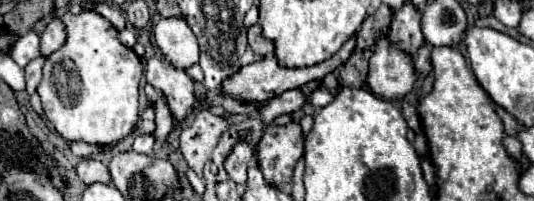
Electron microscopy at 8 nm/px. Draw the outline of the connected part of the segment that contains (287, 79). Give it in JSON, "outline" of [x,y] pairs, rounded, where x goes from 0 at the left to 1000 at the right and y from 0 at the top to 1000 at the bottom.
{"outline":[[[659,179],[622,289],[614,289],[614,299],[607,299],[607,308],[599,308],[599,318],[588,318],[588,328],[573,328],[573,338],[532,338],[532,328],[524,328],[524,318],[517,308],[513,279],[498,279],[498,289],[491,289],[487,308],[476,308],[476,318],[464,318],[464,328],[449,338],[442,368],[434,368],[434,378],[416,418],[416,438],[419,438],[423,468],[431,468],[431,478],[438,478],[438,488],[464,498],[464,507],[506,498],[506,488],[513,488],[513,478],[524,478],[524,468],[536,458],[536,448],[562,438],[562,428],[569,428],[569,418],[577,418],[577,408],[588,408],[588,398],[599,408],[610,368],[618,368],[618,358],[625,358],[629,338],[637,338],[637,328],[659,279],[663,239],[667,239],[667,179]]]}

